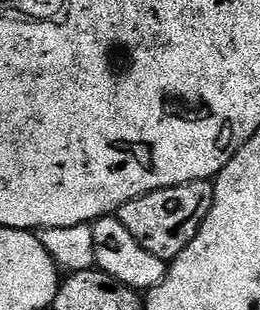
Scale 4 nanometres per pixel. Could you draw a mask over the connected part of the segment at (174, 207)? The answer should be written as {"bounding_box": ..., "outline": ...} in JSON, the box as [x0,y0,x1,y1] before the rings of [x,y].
{"bounding_box":[117,180,214,262],"outline":[[[197,180],[180,186],[168,186],[164,190],[152,190],[140,198],[132,198],[132,202],[124,202],[117,210],[118,221],[144,246],[144,250],[156,254],[156,258],[167,262],[175,260],[196,238],[200,226],[204,226],[204,218],[208,218],[208,210],[212,210],[214,201],[214,185],[209,180]]]}

